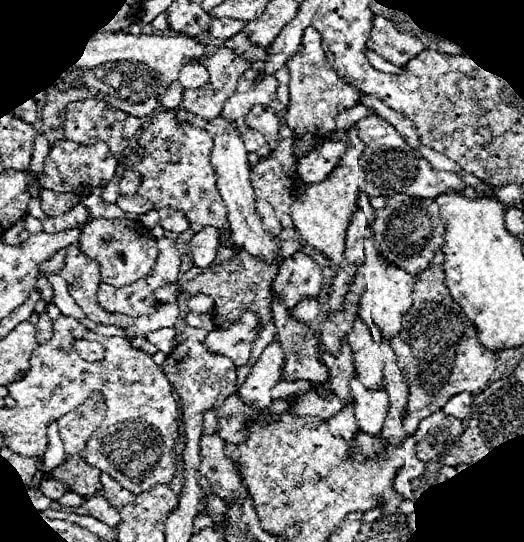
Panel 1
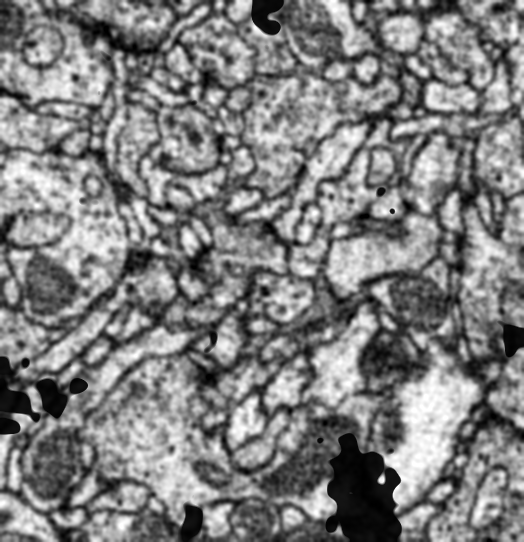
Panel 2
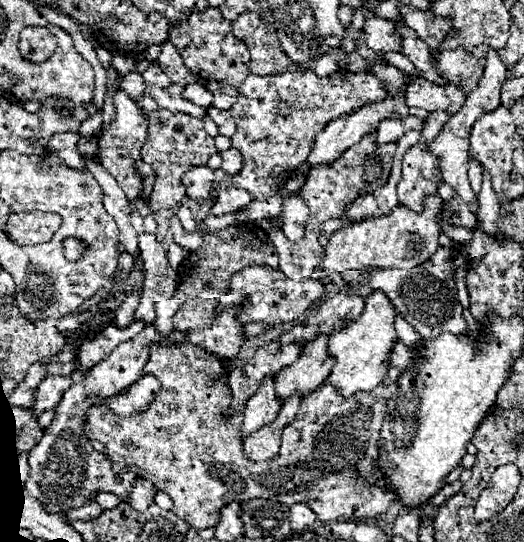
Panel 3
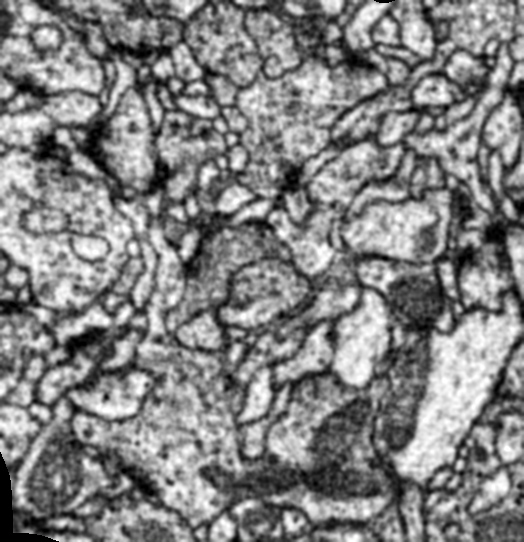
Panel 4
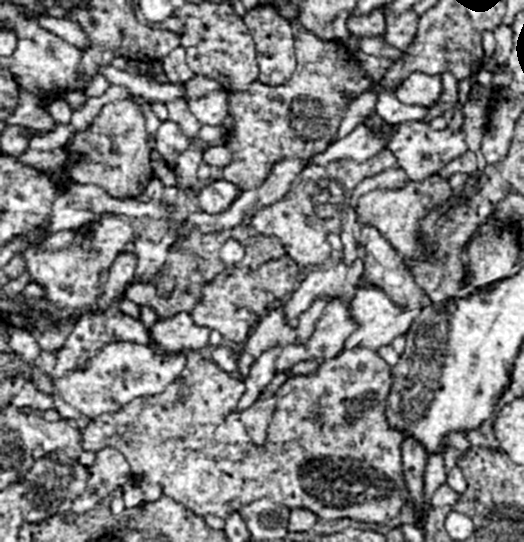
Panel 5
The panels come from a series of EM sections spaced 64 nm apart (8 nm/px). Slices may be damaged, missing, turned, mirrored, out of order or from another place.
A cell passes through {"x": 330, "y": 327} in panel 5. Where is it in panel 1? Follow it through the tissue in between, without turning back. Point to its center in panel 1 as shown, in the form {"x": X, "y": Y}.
{"x": 370, "y": 356}

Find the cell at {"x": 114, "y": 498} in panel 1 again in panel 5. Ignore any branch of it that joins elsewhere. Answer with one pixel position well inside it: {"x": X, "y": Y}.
{"x": 18, "y": 266}

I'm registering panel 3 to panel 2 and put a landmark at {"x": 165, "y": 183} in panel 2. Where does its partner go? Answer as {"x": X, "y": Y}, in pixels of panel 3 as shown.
{"x": 156, "y": 185}

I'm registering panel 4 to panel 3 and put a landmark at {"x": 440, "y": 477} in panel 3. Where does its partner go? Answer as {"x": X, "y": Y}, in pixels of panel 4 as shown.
{"x": 431, "y": 479}

